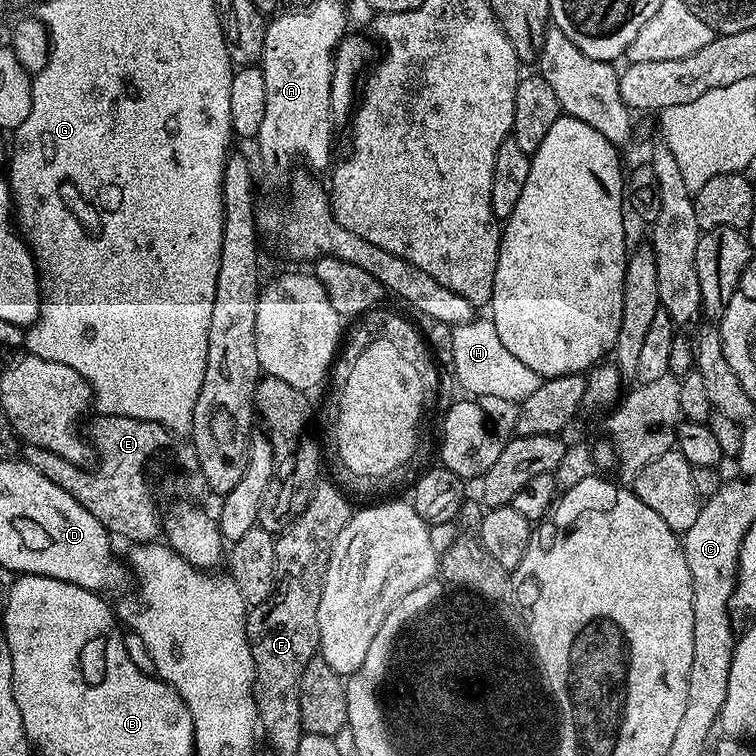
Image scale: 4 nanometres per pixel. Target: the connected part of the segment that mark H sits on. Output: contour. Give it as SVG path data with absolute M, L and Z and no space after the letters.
M474 318L465 324L457 324L452 332L452 368L465 388L465 393L479 398L490 394L493 398L506 398L507 400L522 401L530 398L534 390L542 382L542 377L534 374L530 366L525 366L506 350L502 338L498 338L498 330L491 318Z

